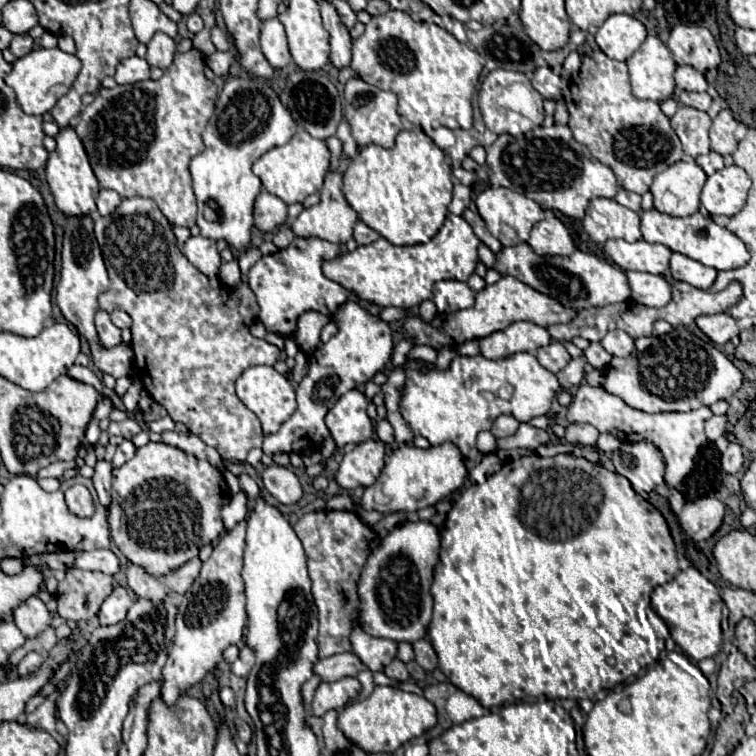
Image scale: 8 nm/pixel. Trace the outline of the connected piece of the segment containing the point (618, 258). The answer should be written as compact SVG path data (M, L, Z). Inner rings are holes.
M609 239L603 251L623 271L645 271L653 275L665 275L669 271L671 249L667 249L665 245L653 245L643 239L635 243L627 243L623 239Z

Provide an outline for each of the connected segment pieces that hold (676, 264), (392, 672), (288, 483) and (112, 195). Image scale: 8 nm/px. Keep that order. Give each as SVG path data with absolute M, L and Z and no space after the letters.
M673 253L671 257L671 275L675 281L689 283L697 289L709 289L717 279L717 271L713 267L705 267L681 253Z
M393 659L393 663L389 663L385 667L385 675L391 677L391 679L397 679L397 681L407 681L409 679L409 671L407 671L405 663L399 661L399 659Z
M269 465L263 471L265 489L283 505L293 505L303 497L303 489L293 471L279 465Z
M101 189L99 191L99 197L97 197L97 209L101 215L109 215L113 213L113 209L121 203L121 197L115 193L115 191L107 191L107 189Z

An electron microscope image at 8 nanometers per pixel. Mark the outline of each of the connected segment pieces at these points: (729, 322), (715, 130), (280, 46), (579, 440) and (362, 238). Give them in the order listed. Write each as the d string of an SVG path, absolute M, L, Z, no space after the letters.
M715 313L715 315L699 315L695 319L697 327L717 345L725 345L733 337L739 335L737 321L727 313Z
M729 109L719 111L719 115L713 119L709 137L711 137L711 149L719 155L731 155L737 149L737 139L735 139L735 129L737 121L733 119Z
M277 17L261 21L261 51L273 67L285 67L291 61L285 29Z
M571 423L567 427L567 433L565 433L565 439L569 443L575 443L575 445L585 445L585 447L593 447L599 439L599 431L595 427L589 427L589 425L583 425L583 423Z
M357 221L357 225L355 225L355 241L359 243L359 245L369 245L369 243L373 243L373 241L377 241L381 235L377 233L377 231L373 231L371 227L367 227L363 221Z

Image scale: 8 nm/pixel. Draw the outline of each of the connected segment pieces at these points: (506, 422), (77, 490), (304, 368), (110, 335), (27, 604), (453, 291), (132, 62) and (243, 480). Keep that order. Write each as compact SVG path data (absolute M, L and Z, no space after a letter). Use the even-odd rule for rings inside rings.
M501 415L501 417L495 419L495 423L491 427L491 433L495 437L507 437L507 435L513 435L517 431L517 427L519 427L517 419L513 419L511 415Z
M83 485L69 487L69 491L65 491L65 503L73 515L81 515L85 519L89 519L89 515L95 511L91 493Z
M300 351L296 355L295 360L296 360L296 365L291 370L290 379L294 383L299 383L304 378L304 375L308 371L307 355L303 351Z
M97 311L97 315L95 315L95 327L97 327L97 341L99 341L101 347L109 349L109 347L117 347L117 343L121 343L121 329L117 329L111 323L109 313Z
M33 595L13 609L13 621L25 637L35 637L49 627L51 615L45 603Z
M437 281L433 285L433 303L439 313L453 313L475 303L475 293L463 281Z
M133 55L117 65L117 73L115 73L117 83L137 83L145 79L149 79L149 63L145 59Z
M241 473L238 478L241 490L244 491L247 498L249 500L255 500L260 495L260 489L255 479L245 473Z

